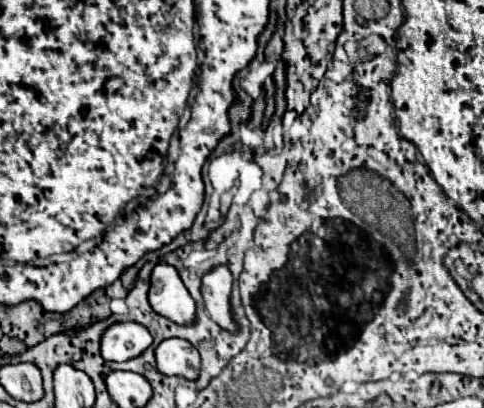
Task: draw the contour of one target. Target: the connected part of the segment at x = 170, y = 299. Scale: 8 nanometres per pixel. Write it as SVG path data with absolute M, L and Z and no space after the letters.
M156 264L148 300L160 316L180 326L192 326L196 320L196 302L192 300L178 272L170 264Z

